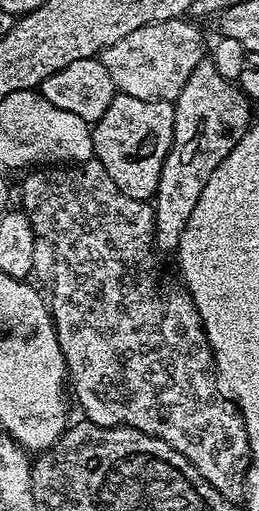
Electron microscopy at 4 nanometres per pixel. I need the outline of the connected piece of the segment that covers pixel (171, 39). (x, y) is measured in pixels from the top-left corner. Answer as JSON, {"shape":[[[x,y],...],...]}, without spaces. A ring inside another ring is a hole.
{"shape":[[[187,18],[171,19],[161,23],[151,23],[142,29],[134,29],[122,41],[102,52],[102,62],[112,78],[115,90],[122,95],[139,99],[166,99],[174,101],[182,93],[182,85],[190,81],[190,73],[206,57],[204,35],[195,27],[195,22],[187,23]]]}

